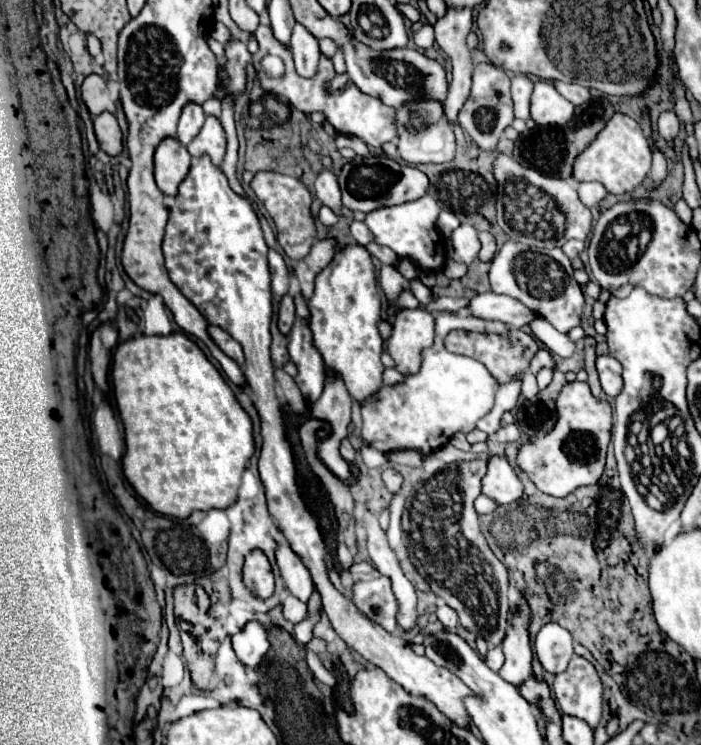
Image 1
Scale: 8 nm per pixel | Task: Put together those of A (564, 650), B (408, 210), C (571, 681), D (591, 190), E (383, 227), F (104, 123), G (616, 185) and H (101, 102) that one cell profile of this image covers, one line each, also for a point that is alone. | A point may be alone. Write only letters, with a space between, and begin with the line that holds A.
A
B E
C
D
F
G
H

